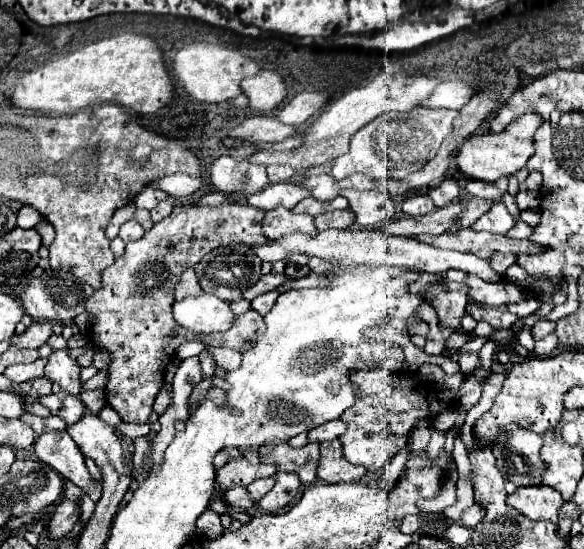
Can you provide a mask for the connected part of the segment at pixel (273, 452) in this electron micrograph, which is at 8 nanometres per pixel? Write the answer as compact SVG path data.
M287 442L277 446L263 446L259 458L265 464L273 464L277 472L295 472L301 484L313 484L317 478L319 444L307 444L303 448L291 448Z

